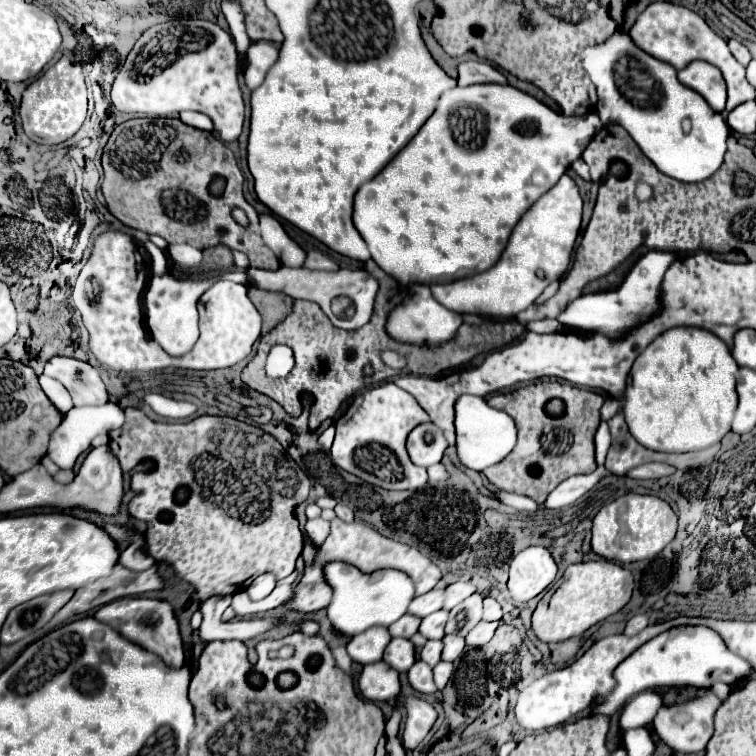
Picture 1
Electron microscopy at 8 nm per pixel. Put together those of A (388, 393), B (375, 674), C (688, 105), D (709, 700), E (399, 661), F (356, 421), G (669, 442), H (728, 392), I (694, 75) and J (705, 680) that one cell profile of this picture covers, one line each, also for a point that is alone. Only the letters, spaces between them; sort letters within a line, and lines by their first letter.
A F
B
C
D
E
G H
I
J

